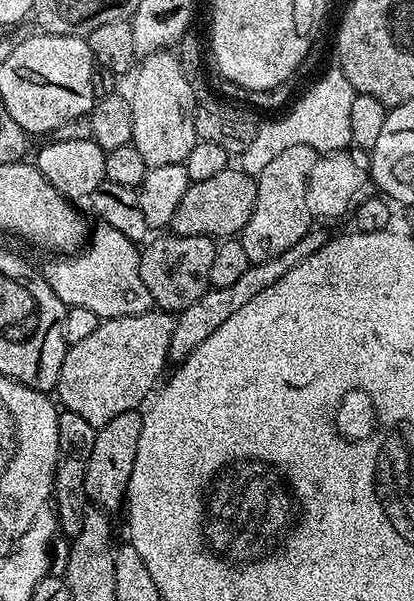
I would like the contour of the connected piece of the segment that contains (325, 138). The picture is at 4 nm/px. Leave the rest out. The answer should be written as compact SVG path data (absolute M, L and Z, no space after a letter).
M332 69L327 71L295 104L291 107L288 115L280 119L271 119L260 122L257 129L257 137L253 137L249 149L241 157L241 169L247 175L258 176L285 149L293 145L309 145L314 151L326 153L340 151L352 146L351 134L349 133L349 108L353 105L353 97L356 91L353 85L343 75L342 71Z

